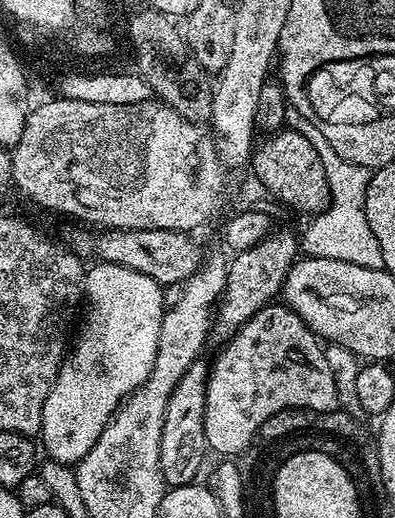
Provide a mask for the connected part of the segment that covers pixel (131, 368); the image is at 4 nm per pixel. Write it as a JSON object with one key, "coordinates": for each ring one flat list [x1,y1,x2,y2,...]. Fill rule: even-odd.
{"coordinates":[[107,262,97,265,97,268,89,267,86,272,86,300,87,303,92,303,92,313,84,324,80,341,77,344,75,341,70,355,60,368,60,377,56,379,56,385,52,387,52,392,44,403,42,437,44,436,44,444,52,455,49,457,56,462,79,462,96,447,122,402,133,395,137,388,143,388,148,381,148,375,156,361,160,327,166,311,165,289,147,271,139,268]]}

